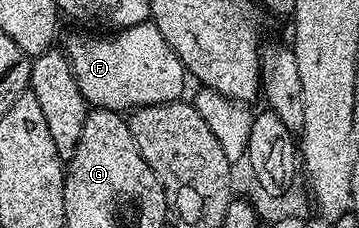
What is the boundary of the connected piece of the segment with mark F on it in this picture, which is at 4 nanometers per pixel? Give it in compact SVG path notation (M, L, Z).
M152 23L136 25L114 32L109 37L88 37L73 33L63 44L63 52L71 63L75 83L83 91L83 99L90 106L114 111L132 111L144 105L162 105L178 100L185 89L185 65L171 51L167 39L159 35L159 27Z

